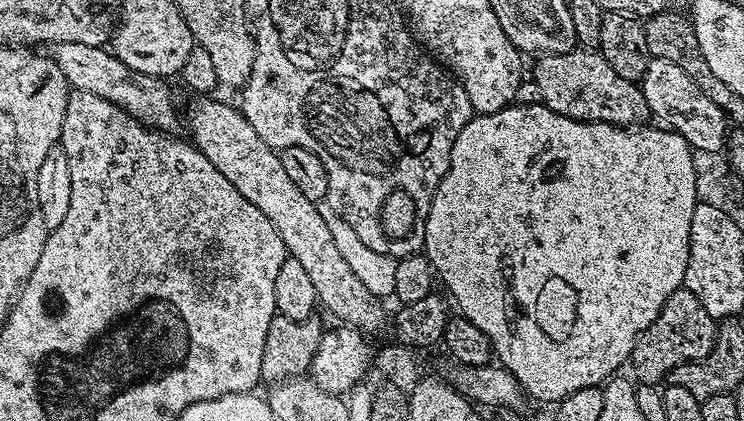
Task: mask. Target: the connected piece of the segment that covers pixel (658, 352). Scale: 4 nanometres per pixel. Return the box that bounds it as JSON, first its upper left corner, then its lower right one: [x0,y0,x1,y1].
[630,286,717,384]

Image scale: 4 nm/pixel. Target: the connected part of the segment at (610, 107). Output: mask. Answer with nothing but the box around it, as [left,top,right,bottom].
[534,50,649,126]

